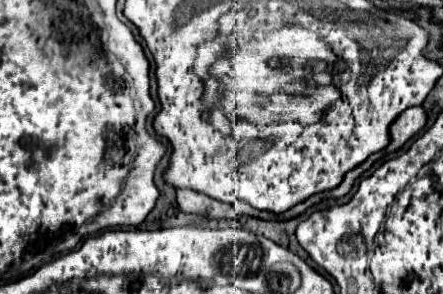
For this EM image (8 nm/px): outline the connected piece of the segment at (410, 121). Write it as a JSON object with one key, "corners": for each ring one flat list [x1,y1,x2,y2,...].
{"corners":[[421,105,409,107,407,111,403,111,397,117,397,121,391,125,391,143,383,153,399,151,415,133,419,133,425,127,425,123,427,123,427,113]]}

